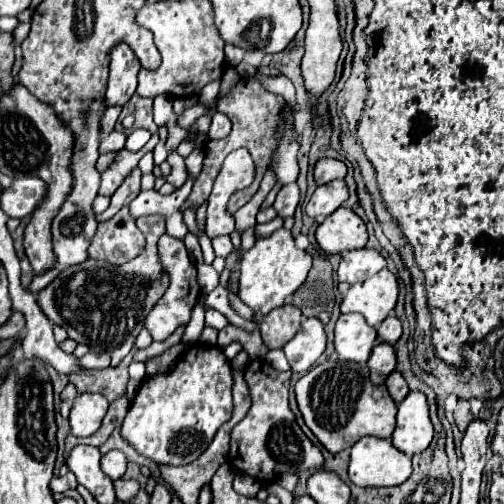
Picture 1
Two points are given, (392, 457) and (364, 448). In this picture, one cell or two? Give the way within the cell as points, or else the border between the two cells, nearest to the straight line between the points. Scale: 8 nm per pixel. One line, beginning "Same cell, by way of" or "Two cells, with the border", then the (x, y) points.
Same cell, by way of (376, 459)

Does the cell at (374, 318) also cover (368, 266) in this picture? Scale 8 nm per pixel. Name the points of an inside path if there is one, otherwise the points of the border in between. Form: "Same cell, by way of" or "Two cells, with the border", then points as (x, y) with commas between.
Two cells, with the border (351, 285), (354, 285), (358, 282), (366, 281), (366, 278), (371, 278), (373, 277), (373, 275), (379, 273), (381, 269), (386, 268)

